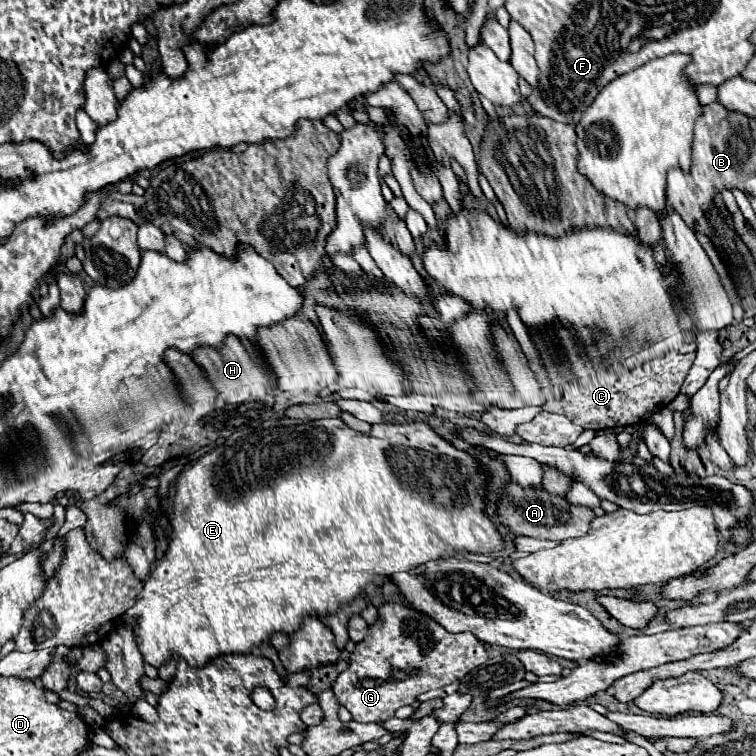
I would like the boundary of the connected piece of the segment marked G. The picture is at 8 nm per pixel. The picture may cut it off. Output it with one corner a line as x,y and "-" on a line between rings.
386,602
378,608
378,620
364,642
356,644
350,664
338,674
334,694
358,722
388,720
400,706
412,704
422,692
448,686
484,664
488,652
470,632
452,634
430,616
402,602

